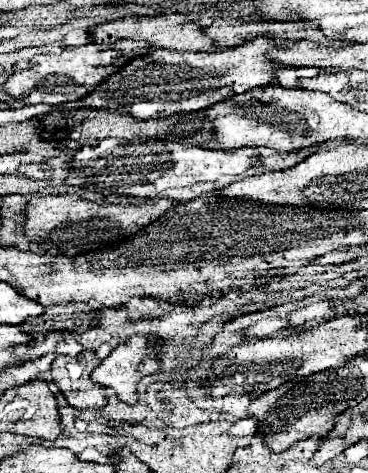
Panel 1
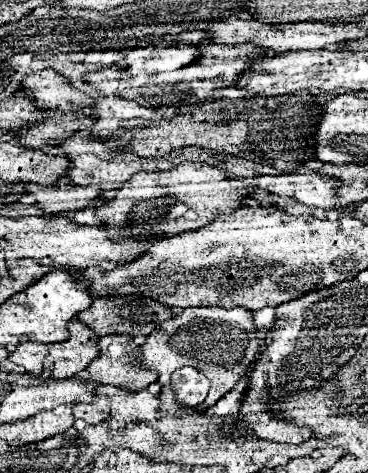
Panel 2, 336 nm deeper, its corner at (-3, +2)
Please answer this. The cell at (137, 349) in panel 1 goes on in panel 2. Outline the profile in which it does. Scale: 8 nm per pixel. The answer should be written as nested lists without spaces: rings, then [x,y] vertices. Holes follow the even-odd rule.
[[[208,306],[208,308],[186,308],[182,314],[176,314],[174,318],[166,320],[160,330],[154,330],[148,338],[146,344],[140,346],[142,350],[142,364],[146,368],[158,370],[160,372],[160,400],[162,400],[162,410],[164,412],[182,412],[184,406],[174,400],[174,392],[170,388],[170,376],[174,370],[182,366],[194,366],[204,376],[210,380],[210,394],[204,402],[204,410],[214,406],[224,394],[234,390],[234,386],[240,382],[242,374],[246,368],[252,366],[252,362],[258,356],[258,328],[254,324],[254,312],[248,308],[218,308],[218,306]]]

